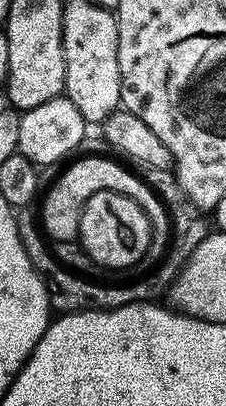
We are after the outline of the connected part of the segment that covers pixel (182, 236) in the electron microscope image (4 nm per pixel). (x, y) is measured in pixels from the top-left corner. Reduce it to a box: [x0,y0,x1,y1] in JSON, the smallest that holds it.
[16,159,210,314]

